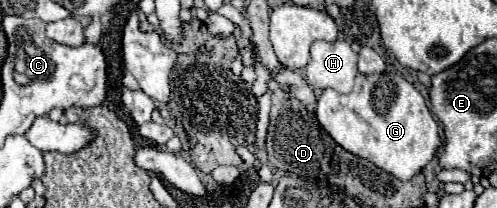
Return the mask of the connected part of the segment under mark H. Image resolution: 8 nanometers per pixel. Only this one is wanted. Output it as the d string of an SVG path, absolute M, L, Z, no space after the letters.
M314 42L310 46L312 60L306 66L306 82L316 90L334 88L342 94L352 90L356 78L356 54L350 44L336 42Z

